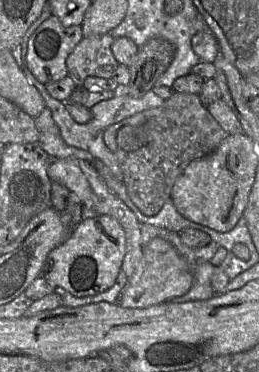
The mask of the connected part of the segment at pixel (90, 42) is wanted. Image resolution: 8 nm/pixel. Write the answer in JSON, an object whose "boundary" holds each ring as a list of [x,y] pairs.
{"boundary":[[[111,34],[84,37],[66,60],[68,76],[76,87],[82,87],[89,76],[104,78],[103,67],[109,65],[108,72],[114,73],[119,63],[112,53],[114,38]]]}

